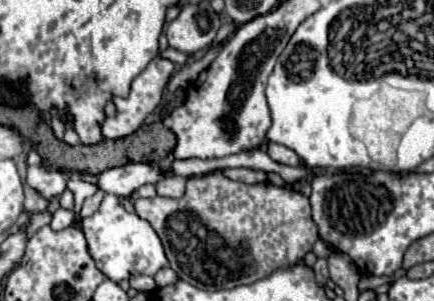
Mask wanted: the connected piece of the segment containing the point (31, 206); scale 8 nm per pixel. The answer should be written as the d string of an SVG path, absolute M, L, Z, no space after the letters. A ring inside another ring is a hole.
M21 174L21 180L23 180L23 190L25 190L25 212L29 214L29 218L33 214L39 214L39 212L45 212L47 206L49 206L49 200L45 196L41 196L35 188L31 188L27 182L25 182L25 174Z

